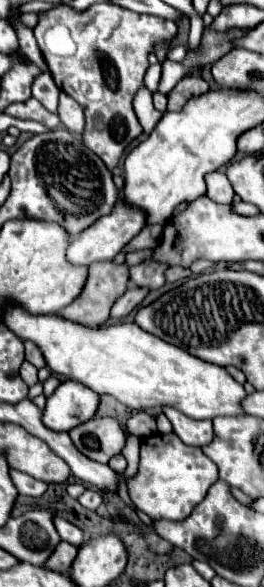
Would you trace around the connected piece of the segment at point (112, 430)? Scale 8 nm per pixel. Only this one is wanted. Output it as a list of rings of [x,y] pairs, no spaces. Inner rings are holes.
[[[94,417],[70,431],[76,449],[98,463],[108,463],[124,447],[126,433],[112,417]]]

